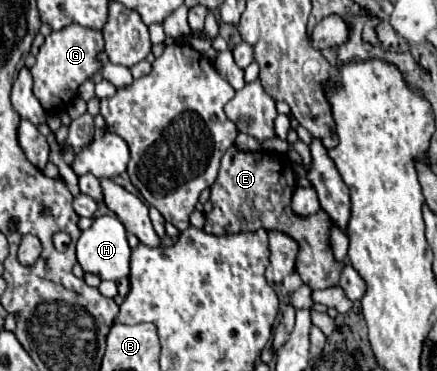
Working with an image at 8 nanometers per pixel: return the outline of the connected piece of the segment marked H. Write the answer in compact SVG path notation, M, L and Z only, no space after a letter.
M113 215L95 217L93 225L87 231L83 231L77 241L77 263L83 267L85 273L99 275L101 279L117 281L121 277L129 277L129 257L131 257L131 249L127 243L125 227Z

